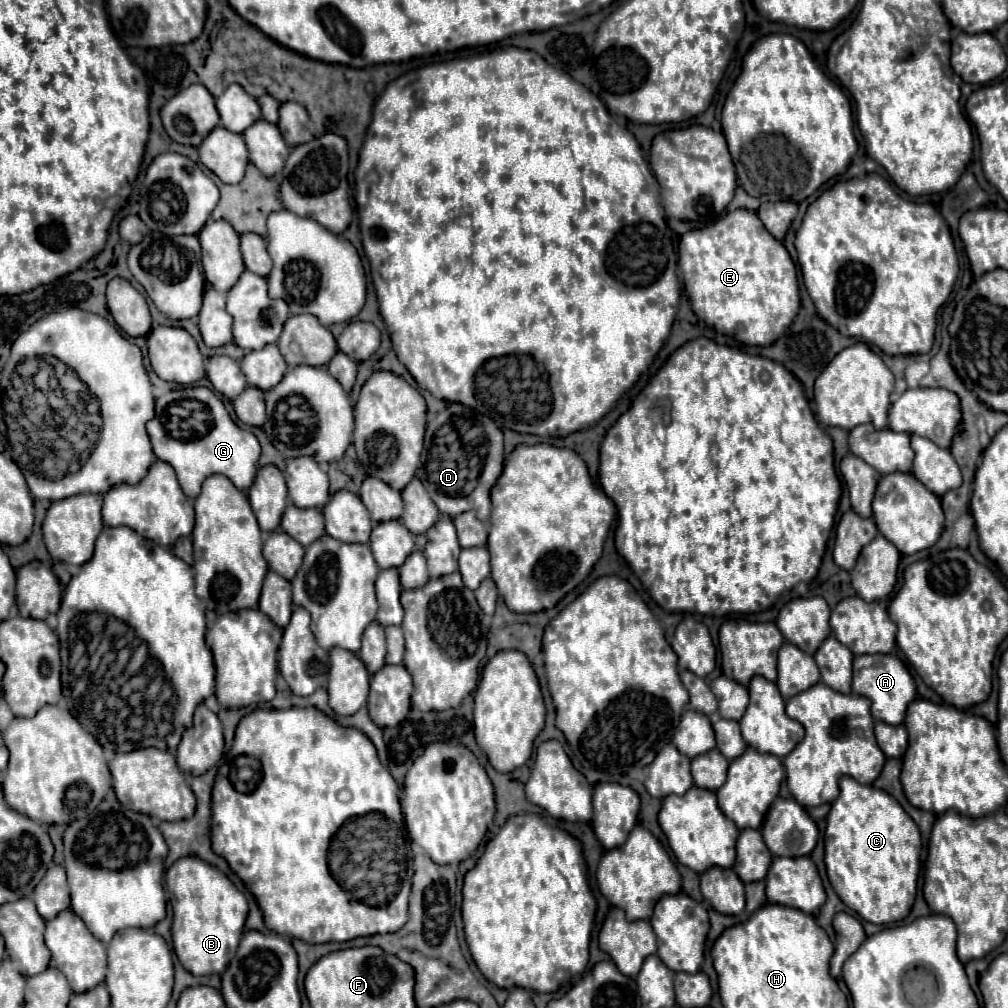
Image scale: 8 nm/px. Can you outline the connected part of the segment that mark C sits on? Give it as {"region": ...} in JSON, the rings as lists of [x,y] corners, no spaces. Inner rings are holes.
{"region":[[[841,778],[839,788],[841,794],[831,806],[831,812],[827,816],[825,836],[823,836],[829,882],[839,894],[839,898],[863,920],[873,924],[899,922],[911,912],[917,892],[919,852],[921,852],[919,828],[913,822],[913,818],[901,808],[901,804],[885,790],[859,784],[855,782],[855,778]]]}

